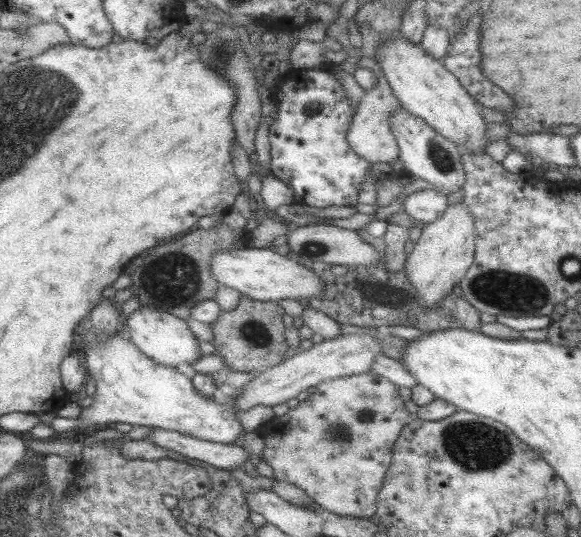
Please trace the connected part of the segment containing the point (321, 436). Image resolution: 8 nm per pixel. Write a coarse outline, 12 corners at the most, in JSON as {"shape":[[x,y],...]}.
{"shape":[[373,371],[259,427],[279,482],[375,516],[413,421]]}

